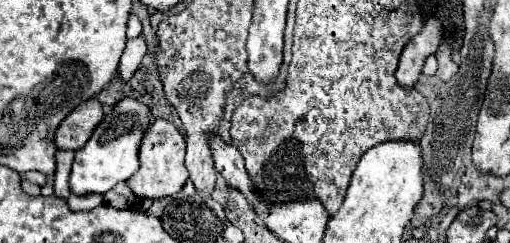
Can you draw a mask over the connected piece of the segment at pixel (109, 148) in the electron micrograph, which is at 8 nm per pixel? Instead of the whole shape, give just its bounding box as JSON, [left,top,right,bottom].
[70,98,150,196]

